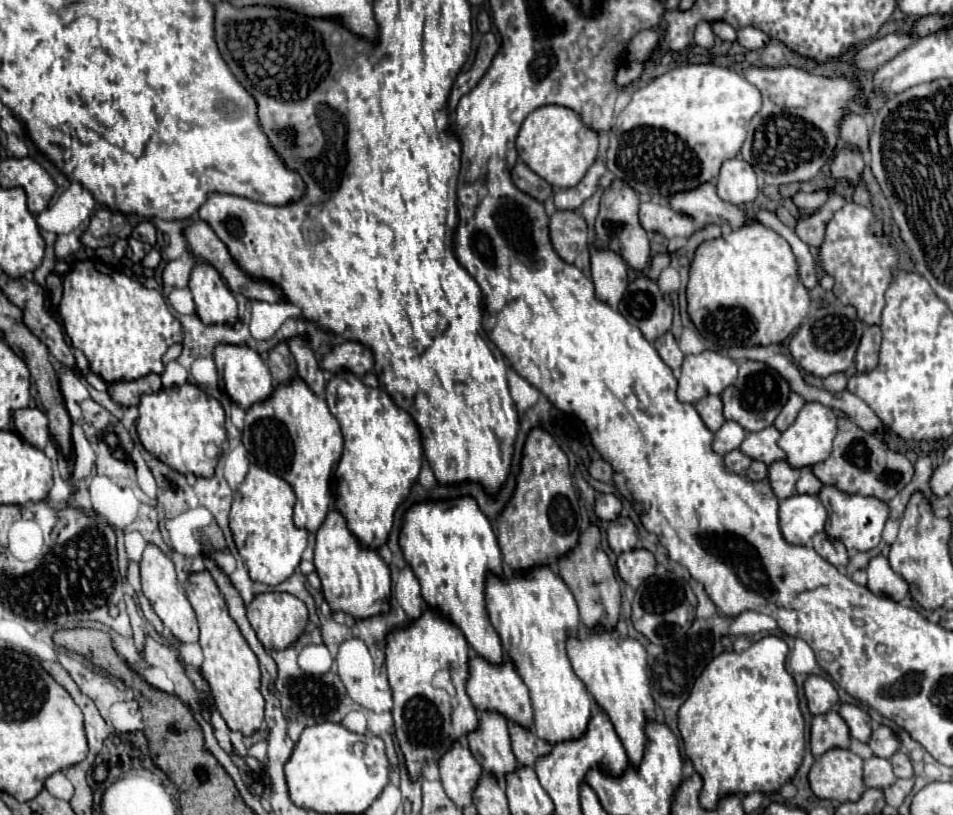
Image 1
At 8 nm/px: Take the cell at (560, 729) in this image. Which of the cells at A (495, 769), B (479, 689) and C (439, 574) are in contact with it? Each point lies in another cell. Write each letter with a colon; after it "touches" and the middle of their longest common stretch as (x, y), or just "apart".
A: apart
B: touches (526, 685)
C: touches (487, 611)

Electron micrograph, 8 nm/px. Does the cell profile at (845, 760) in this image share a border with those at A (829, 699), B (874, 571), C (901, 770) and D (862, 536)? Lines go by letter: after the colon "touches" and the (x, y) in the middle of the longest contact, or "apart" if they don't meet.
A: apart
B: apart
C: apart
D: apart

